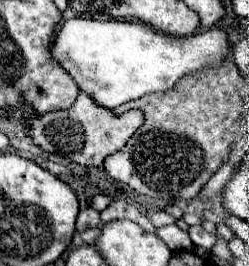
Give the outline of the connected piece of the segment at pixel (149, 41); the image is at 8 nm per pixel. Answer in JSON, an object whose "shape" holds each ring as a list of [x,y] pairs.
{"shape":[[[67,19],[55,35],[51,59],[57,61],[99,105],[115,109],[149,93],[169,91],[187,73],[217,65],[227,55],[227,35],[207,29],[187,39],[175,39],[153,31],[143,23]]]}

